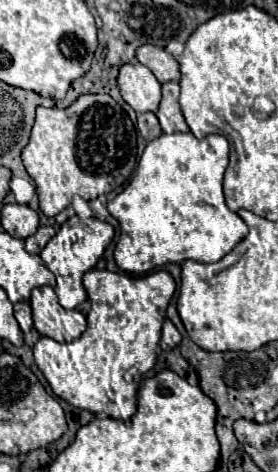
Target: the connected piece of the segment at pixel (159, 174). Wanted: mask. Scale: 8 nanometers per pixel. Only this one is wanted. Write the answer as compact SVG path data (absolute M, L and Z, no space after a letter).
M192 132L162 134L148 142L130 184L108 202L108 212L120 224L114 258L126 274L146 274L164 264L222 260L246 234L244 220L224 202L222 178L230 146L220 134L198 140Z

